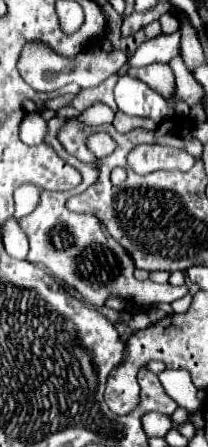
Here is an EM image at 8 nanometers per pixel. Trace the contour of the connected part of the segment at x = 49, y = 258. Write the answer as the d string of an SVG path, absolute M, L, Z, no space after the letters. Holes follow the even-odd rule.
M51 118L47 122L47 134L45 134L45 144L49 144L65 162L77 162L77 170L83 176L83 182L67 192L43 192L41 194L41 202L35 208L33 214L29 214L27 218L19 220L19 226L23 228L23 232L29 238L29 256L27 260L31 264L43 264L47 266L57 278L61 278L65 284L69 284L71 288L77 288L79 294L83 296L83 300L91 306L101 308L105 298L109 294L121 296L125 300L133 300L139 306L145 304L153 304L153 302L173 302L178 300L181 296L189 294L189 288L183 286L171 286L171 284L155 284L151 280L137 280L133 276L135 264L131 260L131 256L127 254L127 250L103 230L103 224L99 218L95 218L93 214L77 214L77 212L69 212L65 202L83 192L91 180L97 178L97 166L91 164L83 164L77 158L73 158L71 154L67 154L63 150L63 146L57 140L57 130L59 124L63 124L61 118ZM107 234L107 238L105 238Z

